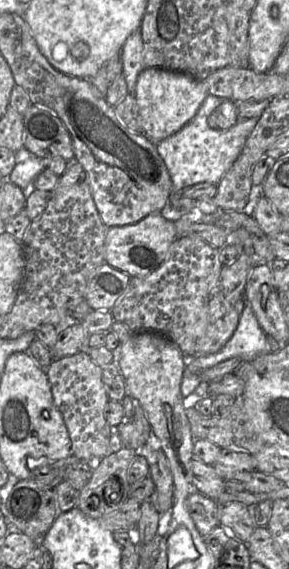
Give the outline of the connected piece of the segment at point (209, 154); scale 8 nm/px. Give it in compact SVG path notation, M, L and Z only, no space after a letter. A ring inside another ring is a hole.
M208 94L192 120L157 144L157 151L169 171L174 193L182 192L184 189L202 182L218 184L239 157L247 138L256 126L259 118L238 117L237 123L230 129L210 128L208 126L209 115L225 99Z

